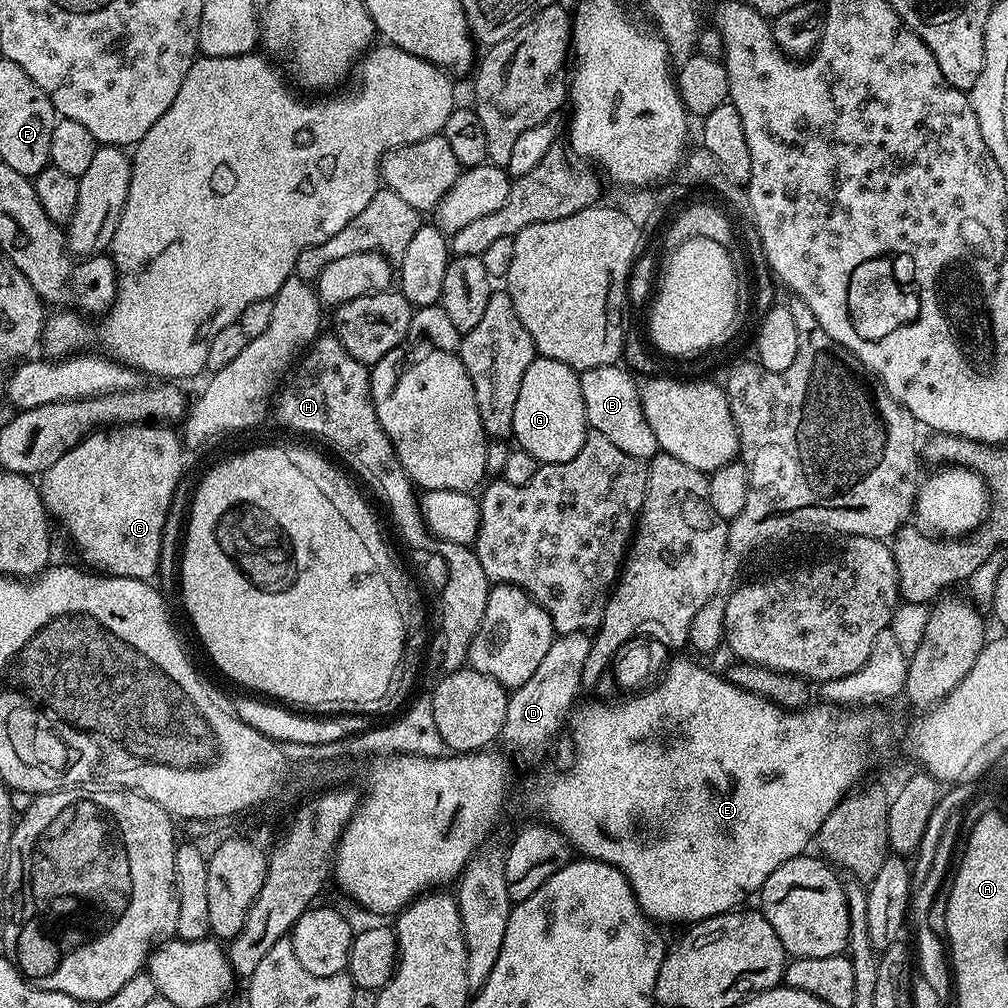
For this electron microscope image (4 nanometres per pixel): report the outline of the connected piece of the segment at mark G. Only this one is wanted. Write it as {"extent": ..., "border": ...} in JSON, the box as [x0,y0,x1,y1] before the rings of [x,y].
{"extent":[512,355,589,464],"border":[[[537,355],[522,374],[518,402],[514,402],[512,436],[540,464],[570,462],[586,442],[589,434],[586,406],[582,402],[580,373],[557,360]]]}

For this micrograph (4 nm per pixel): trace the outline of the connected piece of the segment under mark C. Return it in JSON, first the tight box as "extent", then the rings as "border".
{"extent":[38,422,186,581],"border":[[[149,422],[147,424],[105,426],[99,430],[93,430],[84,437],[82,442],[78,442],[78,446],[74,446],[74,450],[62,454],[62,458],[58,458],[58,462],[54,462],[54,466],[50,466],[43,472],[38,487],[40,497],[44,500],[44,508],[53,521],[61,520],[64,523],[64,528],[68,531],[69,538],[76,543],[76,548],[80,551],[81,558],[85,560],[83,563],[89,569],[109,576],[121,576],[122,578],[147,581],[151,581],[153,579],[152,575],[159,570],[160,547],[164,544],[164,523],[168,520],[168,511],[172,508],[172,499],[176,496],[176,487],[179,486],[180,479],[184,476],[184,452],[186,453],[181,437],[177,433],[175,436],[168,428],[171,427],[165,426],[160,422]]]}

